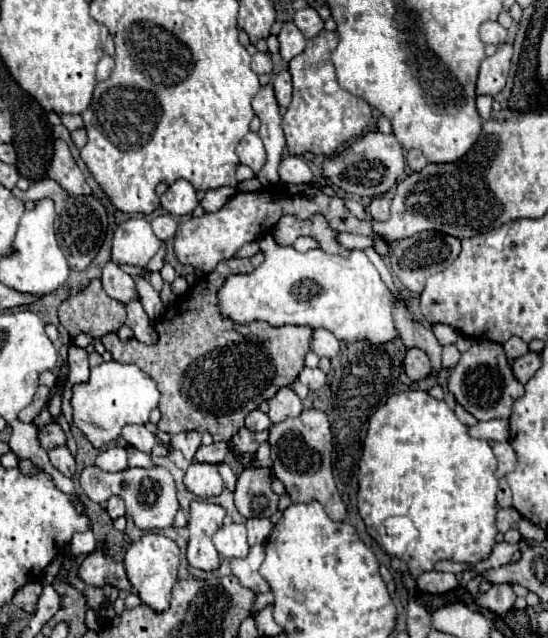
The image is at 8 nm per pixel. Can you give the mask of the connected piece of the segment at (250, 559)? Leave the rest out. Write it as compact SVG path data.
M263 544L251 546L251 550L245 558L231 558L233 574L239 578L239 582L243 586L255 590L257 594L259 592L269 592L269 584L259 574L259 566L261 566L263 558L265 558L265 546Z

